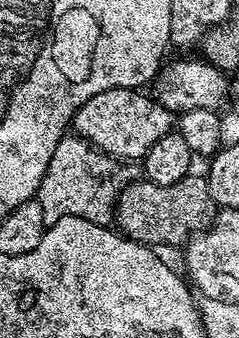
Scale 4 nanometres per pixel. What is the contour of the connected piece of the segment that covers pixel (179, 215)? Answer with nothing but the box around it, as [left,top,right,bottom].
[114,171,214,247]

